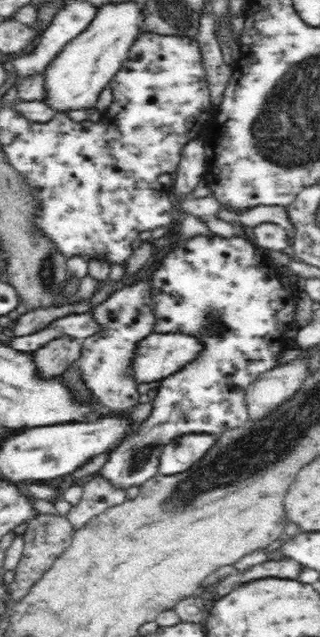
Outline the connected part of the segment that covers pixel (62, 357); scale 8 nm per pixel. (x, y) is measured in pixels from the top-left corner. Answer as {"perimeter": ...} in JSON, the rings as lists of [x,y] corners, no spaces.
{"perimeter":[[[64,336],[47,342],[33,356],[44,375],[64,375],[80,359],[82,346],[81,339]]]}

